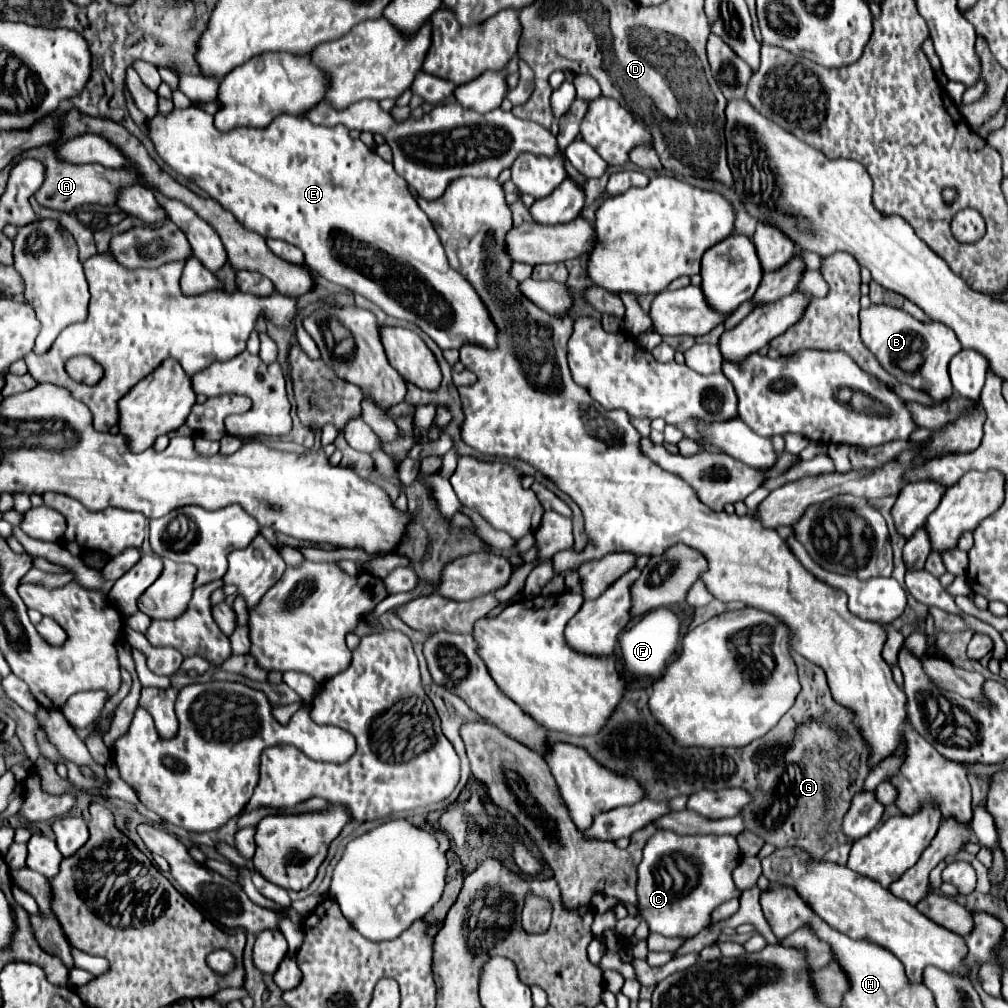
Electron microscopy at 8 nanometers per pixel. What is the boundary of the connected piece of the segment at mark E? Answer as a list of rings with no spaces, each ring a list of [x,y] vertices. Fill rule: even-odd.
[[[192,103],[186,109],[172,109],[170,113],[156,113],[152,119],[146,121],[146,135],[152,141],[156,153],[160,155],[162,161],[166,161],[178,175],[188,177],[190,181],[194,181],[200,189],[204,189],[212,199],[216,199],[220,205],[224,205],[224,209],[228,209],[244,227],[260,233],[266,239],[282,239],[290,245],[296,245],[298,249],[302,249],[304,257],[306,257],[306,265],[318,273],[320,277],[338,283],[354,293],[364,295],[366,299],[370,299],[372,303],[376,303],[384,313],[408,321],[408,323],[416,323],[430,339],[434,339],[434,343],[444,351],[444,349],[460,349],[460,345],[466,343],[474,343],[486,349],[496,349],[498,345],[498,333],[496,333],[496,325],[492,325],[492,317],[488,317],[486,309],[484,309],[484,301],[480,301],[480,295],[476,293],[476,289],[472,289],[472,285],[468,285],[468,279],[464,279],[464,275],[456,273],[450,265],[448,259],[444,255],[444,249],[440,245],[440,239],[432,227],[432,223],[428,221],[428,217],[422,213],[422,209],[418,207],[416,199],[412,197],[408,183],[394,171],[392,163],[386,163],[380,155],[376,155],[372,149],[368,149],[362,141],[356,141],[348,135],[348,127],[344,125],[334,125],[334,127],[324,127],[324,125],[312,125],[312,121],[308,121],[304,115],[286,115],[282,113],[280,117],[276,117],[276,121],[272,121],[272,125],[264,127],[264,129],[250,129],[250,127],[240,127],[240,129],[232,129],[228,133],[220,133],[214,123],[212,123],[212,115],[204,113],[204,109],[196,103]]]

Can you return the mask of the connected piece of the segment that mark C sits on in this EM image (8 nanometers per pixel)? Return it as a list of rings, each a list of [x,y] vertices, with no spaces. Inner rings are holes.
[[[656,831],[654,837],[646,843],[644,859],[638,865],[636,915],[626,915],[624,919],[618,919],[616,929],[628,937],[634,935],[640,921],[646,921],[652,933],[660,933],[664,937],[698,935],[706,925],[710,925],[710,915],[720,903],[732,897],[740,897],[740,891],[734,887],[730,875],[732,869],[738,865],[738,859],[738,843],[732,835],[678,835],[672,831]],[[672,855],[692,859],[698,867],[698,877],[694,877],[692,881],[684,873],[668,871],[668,857]],[[680,893],[688,895],[688,903],[680,903]],[[698,899],[708,899],[708,903],[700,903]]]

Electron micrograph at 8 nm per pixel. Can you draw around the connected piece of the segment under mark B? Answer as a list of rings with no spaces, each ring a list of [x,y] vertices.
[[[870,305],[860,311],[860,333],[864,345],[898,381],[908,383],[914,389],[922,389],[934,399],[946,399],[952,395],[948,363],[962,351],[962,345],[956,333],[952,333],[944,323],[918,321],[904,309],[896,309],[892,305]]]

